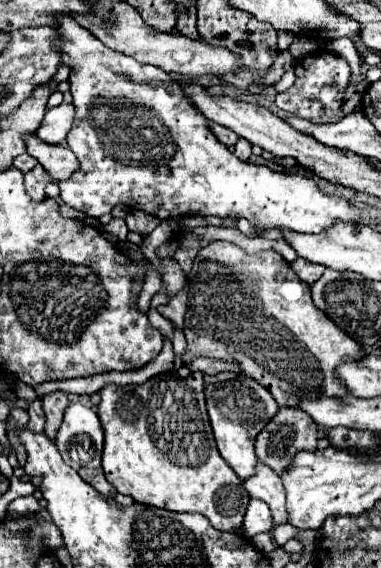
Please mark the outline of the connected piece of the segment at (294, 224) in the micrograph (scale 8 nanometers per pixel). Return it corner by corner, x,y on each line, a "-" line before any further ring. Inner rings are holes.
57,16
57,28
55,30
57,30
57,34
63,40
63,44
59,46
61,62
69,64
71,70
73,70
71,76
69,76
69,82
71,82
71,94
73,94
73,106
75,106
75,124
73,124
71,132
67,134
67,146
69,146
69,150
79,160
79,172
75,172
69,180
59,182
61,200
65,204
69,204
71,208
75,208
75,210
79,210
79,212
83,212
87,216
93,216
93,218
101,218
103,214
111,212
119,204
123,204
127,208
133,208
133,210
143,210
145,214
151,214
151,216
155,216
159,220
169,220
169,218
185,216
185,214
199,214
199,216
213,214
213,216
219,216
219,218
239,216
239,218
247,218
257,228
289,228
289,230
295,230
295,232
321,232
321,230
329,228
335,220
343,220
343,222
359,222
359,220
363,220
363,214
361,214
359,208
351,206
345,198
337,198
337,196
329,196
329,194
321,192
319,186
315,186
315,182
309,180
309,178
305,178
305,176
275,172
275,170
271,170
267,166
257,166
257,164
251,164
251,162
241,162
225,144
221,144
213,136
213,132
209,130
209,120
203,118
189,104
189,100
185,100
185,96
181,94
179,84
171,82
171,76
167,72
163,72
161,68
139,64
135,58
129,58
129,56
125,56
121,52
115,52
115,50
103,46
101,40
97,40
89,30
85,30
83,26
79,26
71,16
-
139,80
163,80
163,82
167,82
167,86
149,86
149,84
143,84

